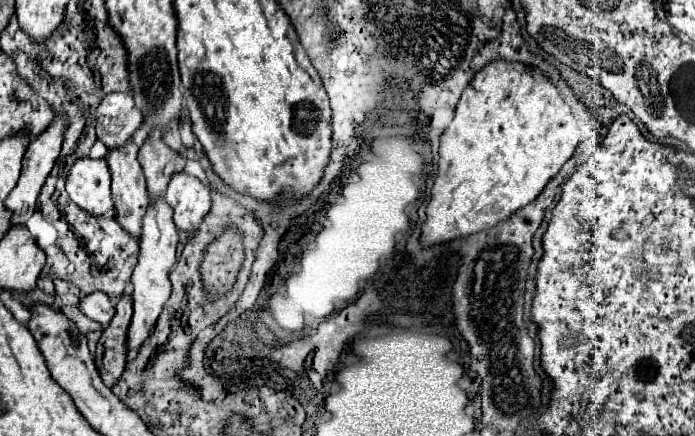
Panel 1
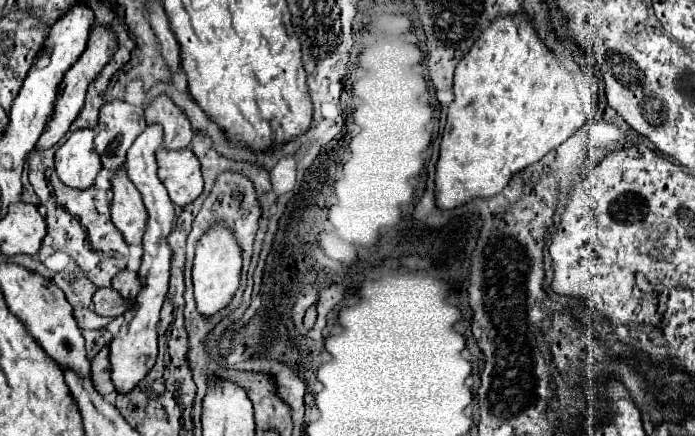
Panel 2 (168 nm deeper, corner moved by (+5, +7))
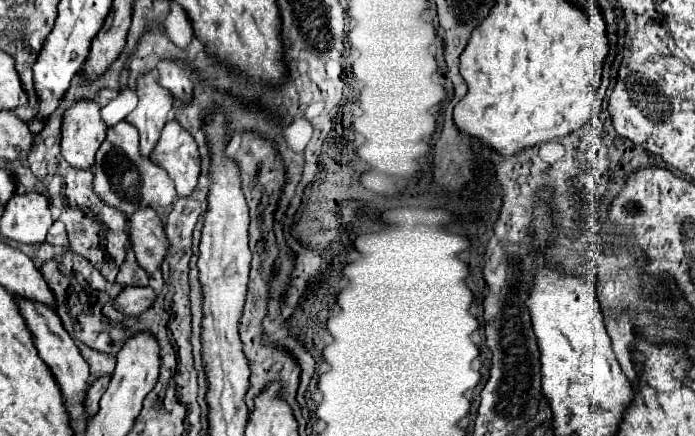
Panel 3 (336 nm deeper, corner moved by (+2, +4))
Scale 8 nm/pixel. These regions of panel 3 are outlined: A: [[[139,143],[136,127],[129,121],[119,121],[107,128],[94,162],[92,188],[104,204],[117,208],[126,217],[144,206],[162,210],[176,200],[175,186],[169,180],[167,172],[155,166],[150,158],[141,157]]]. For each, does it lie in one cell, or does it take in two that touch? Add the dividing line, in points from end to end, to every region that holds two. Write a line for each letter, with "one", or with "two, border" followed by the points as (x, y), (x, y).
A: one

